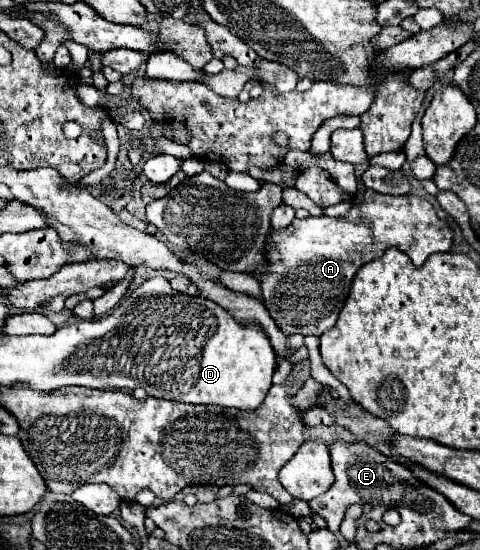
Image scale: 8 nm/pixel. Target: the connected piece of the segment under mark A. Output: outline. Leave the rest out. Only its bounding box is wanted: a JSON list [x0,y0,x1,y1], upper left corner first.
[256,190,453,336]

